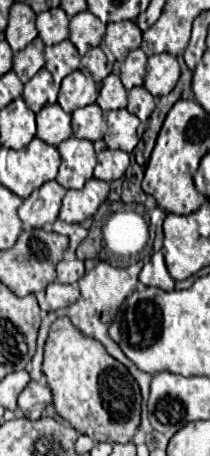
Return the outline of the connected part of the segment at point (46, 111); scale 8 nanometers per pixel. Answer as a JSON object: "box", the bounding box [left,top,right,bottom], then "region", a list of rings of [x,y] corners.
{"box":[36,104,72,146],"region":[[[60,104],[44,106],[36,114],[36,126],[38,126],[36,136],[40,140],[44,140],[46,144],[52,144],[52,146],[58,146],[62,140],[66,140],[66,138],[72,136],[70,114],[66,114],[60,108]]]}

